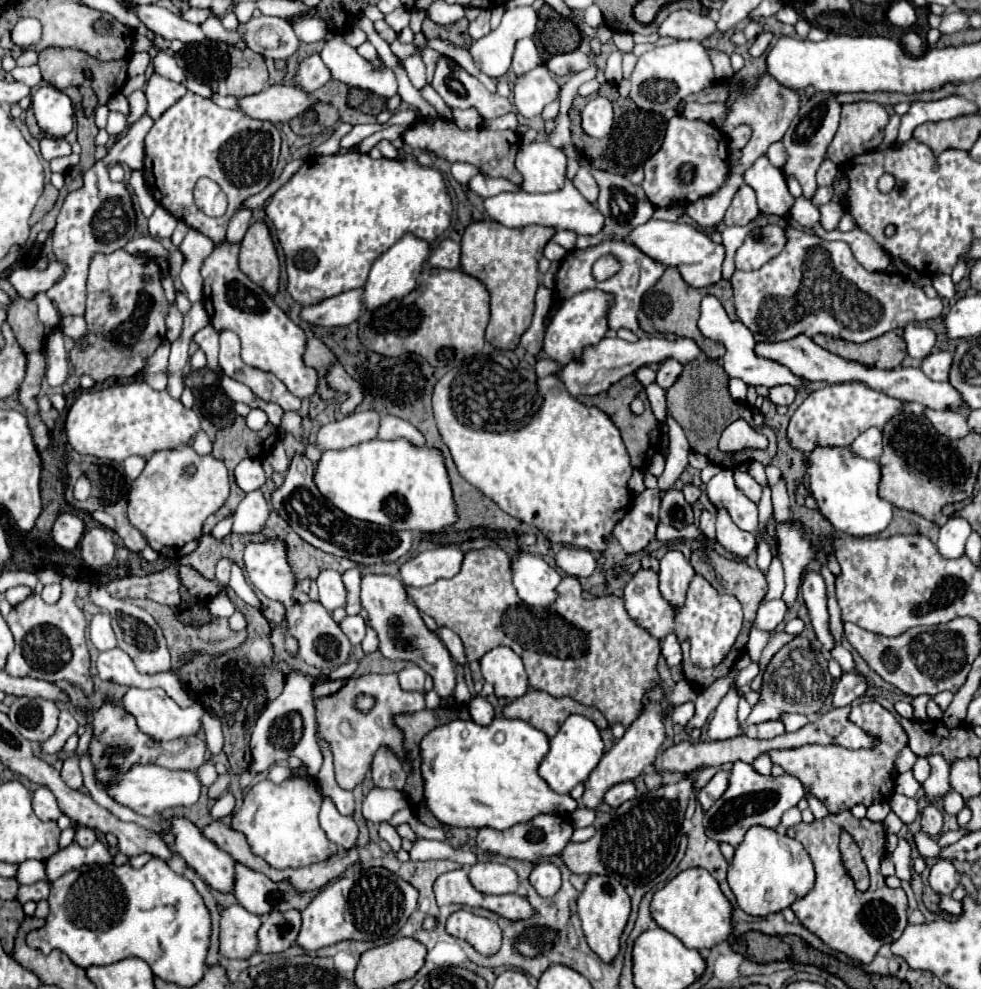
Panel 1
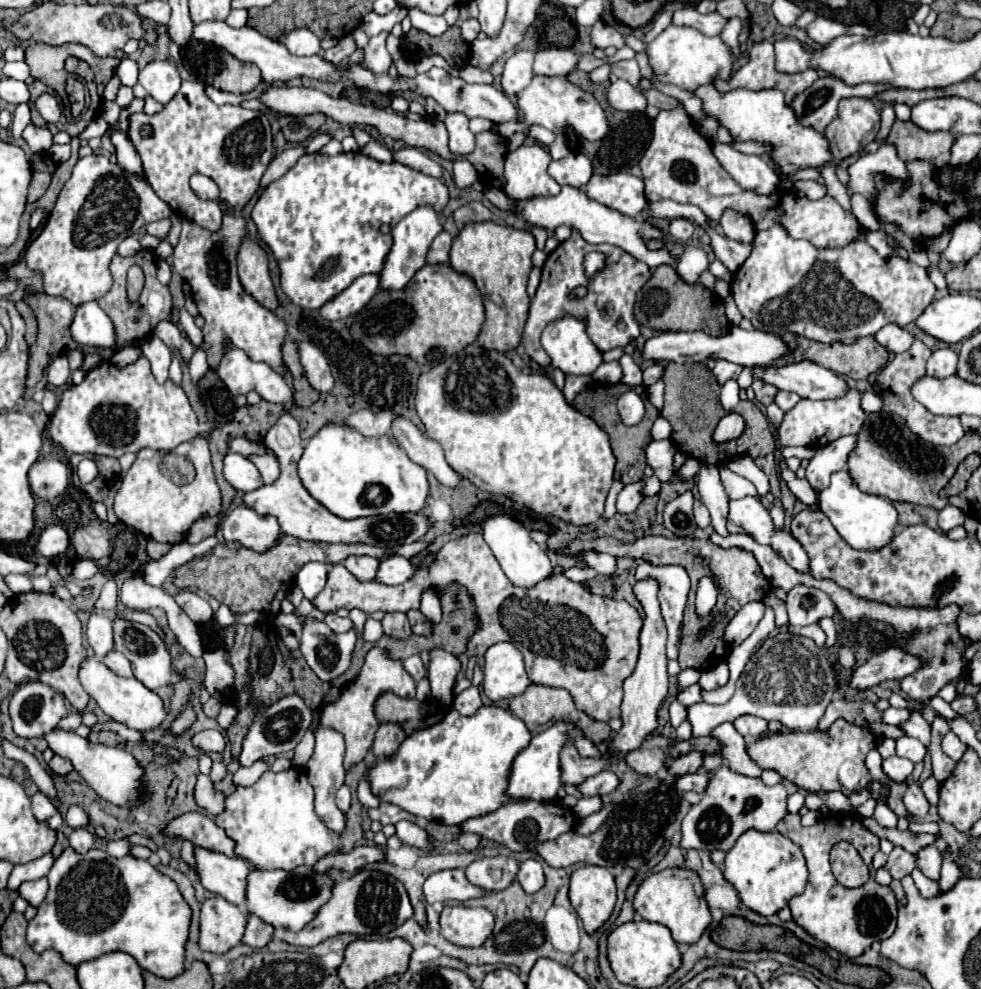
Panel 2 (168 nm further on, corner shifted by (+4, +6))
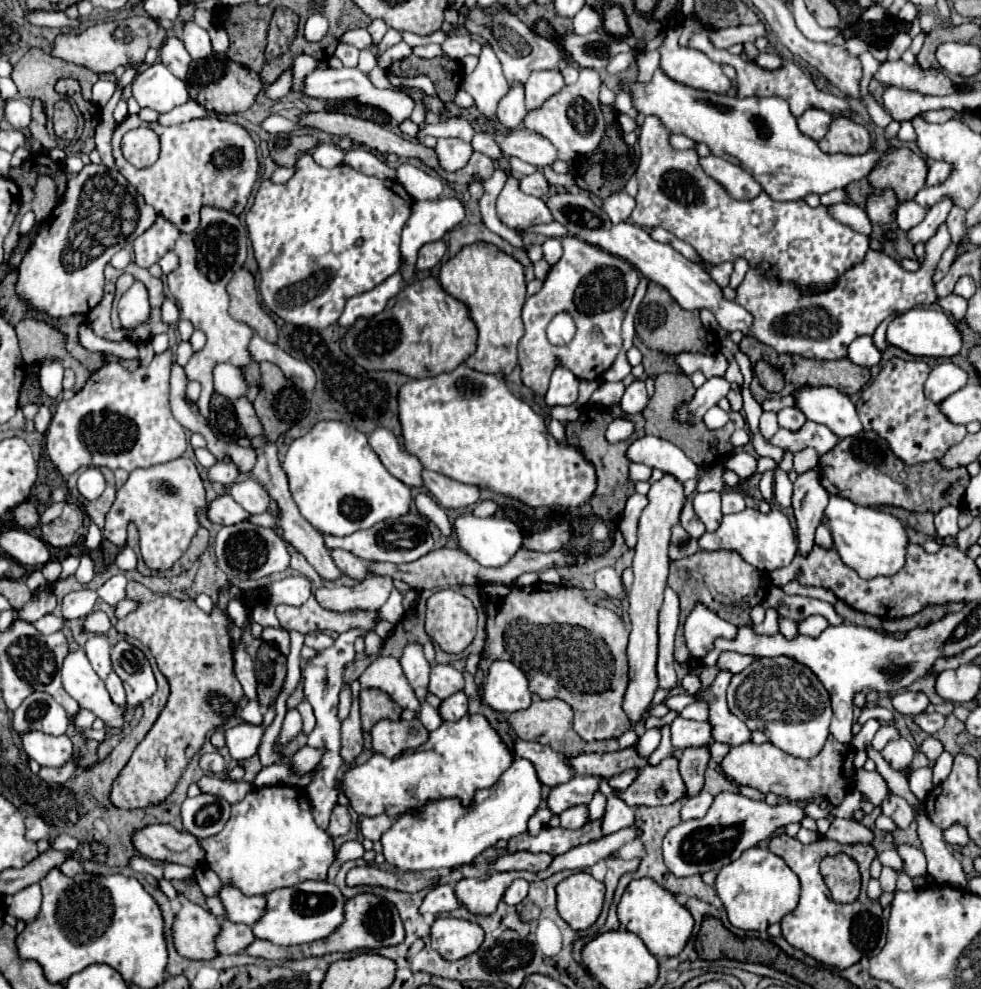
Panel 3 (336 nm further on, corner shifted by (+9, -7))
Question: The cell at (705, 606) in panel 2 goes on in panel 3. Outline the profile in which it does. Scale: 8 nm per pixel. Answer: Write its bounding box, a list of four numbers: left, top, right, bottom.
[684,604,736,660]

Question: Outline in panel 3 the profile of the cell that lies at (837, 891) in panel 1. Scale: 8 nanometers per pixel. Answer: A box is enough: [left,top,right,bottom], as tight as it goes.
[768,834,886,970]

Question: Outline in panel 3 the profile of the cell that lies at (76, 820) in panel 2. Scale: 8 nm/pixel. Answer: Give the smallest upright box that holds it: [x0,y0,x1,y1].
[50,834,78,850]

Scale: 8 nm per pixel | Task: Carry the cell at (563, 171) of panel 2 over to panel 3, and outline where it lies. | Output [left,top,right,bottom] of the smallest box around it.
[520,170,550,198]

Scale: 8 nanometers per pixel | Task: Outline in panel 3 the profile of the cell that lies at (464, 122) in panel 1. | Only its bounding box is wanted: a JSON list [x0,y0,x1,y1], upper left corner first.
[434,138,472,172]

